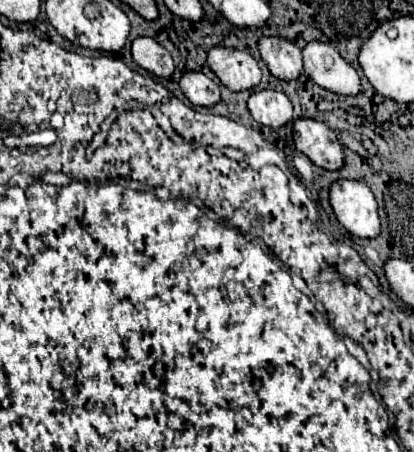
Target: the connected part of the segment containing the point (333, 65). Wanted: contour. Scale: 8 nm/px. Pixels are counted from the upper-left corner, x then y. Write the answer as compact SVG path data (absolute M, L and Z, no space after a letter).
M308 43L302 49L304 73L320 87L338 95L362 93L362 83L356 69L344 61L334 47L326 43Z

